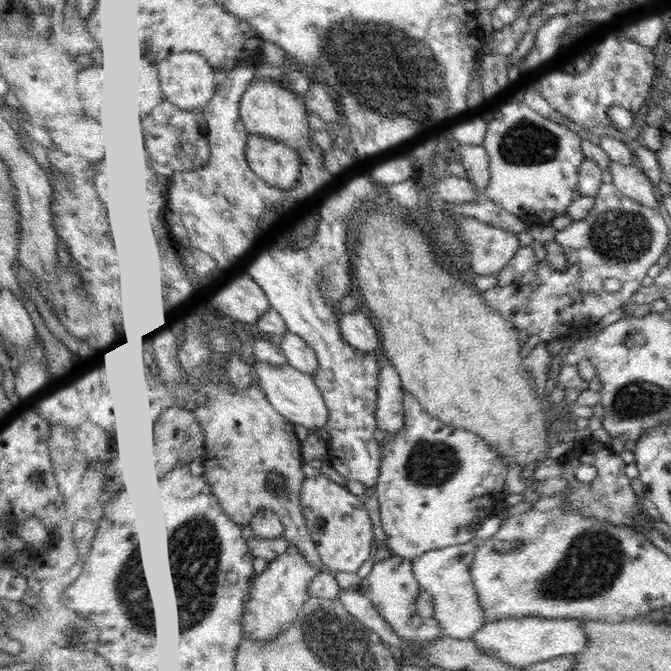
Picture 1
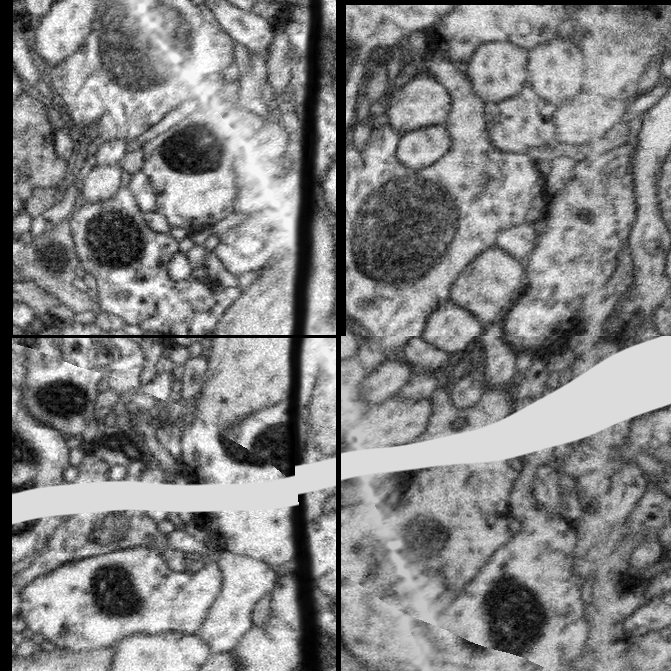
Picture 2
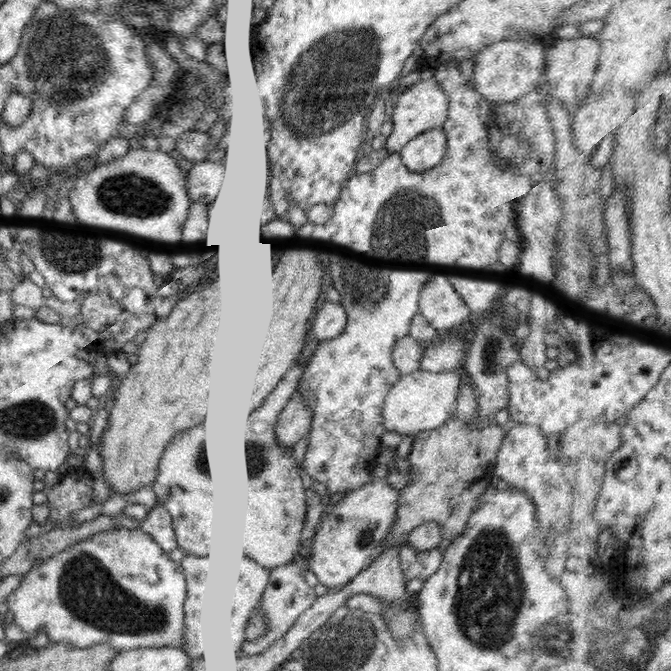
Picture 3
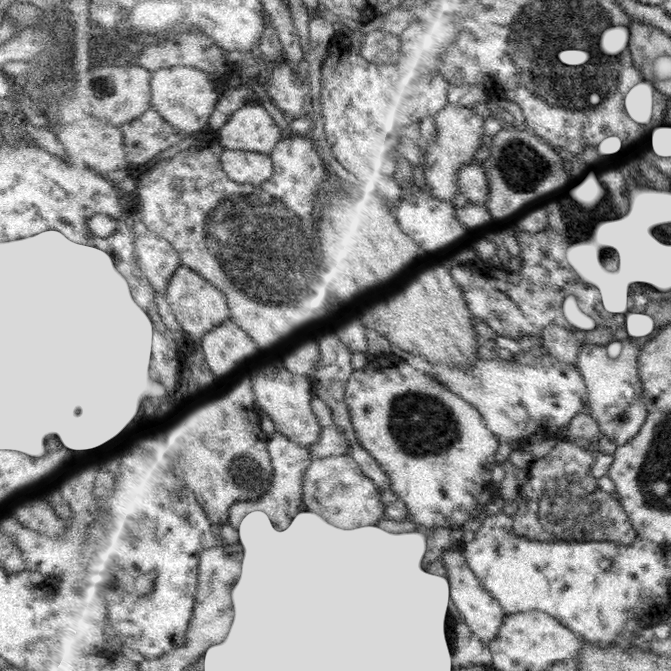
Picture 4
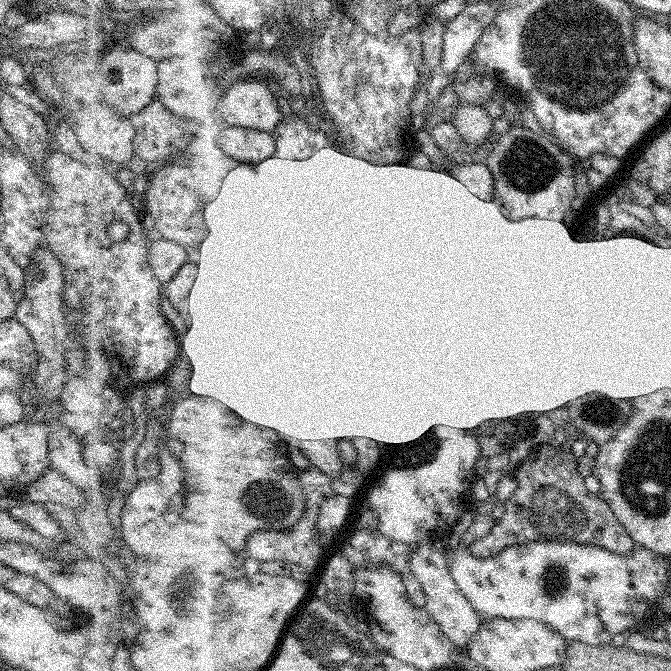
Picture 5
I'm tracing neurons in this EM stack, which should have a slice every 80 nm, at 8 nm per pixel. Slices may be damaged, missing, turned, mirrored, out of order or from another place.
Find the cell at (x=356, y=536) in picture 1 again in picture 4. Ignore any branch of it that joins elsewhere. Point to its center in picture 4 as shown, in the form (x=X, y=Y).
(x=343, y=503)

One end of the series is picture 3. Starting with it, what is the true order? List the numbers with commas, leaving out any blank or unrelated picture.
3, 1, 2, 5, 4

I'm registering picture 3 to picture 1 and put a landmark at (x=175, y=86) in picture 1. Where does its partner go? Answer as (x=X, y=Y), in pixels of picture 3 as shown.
(x=523, y=75)

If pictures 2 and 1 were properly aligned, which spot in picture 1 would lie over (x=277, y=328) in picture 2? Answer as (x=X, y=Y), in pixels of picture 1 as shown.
(x=448, y=342)

